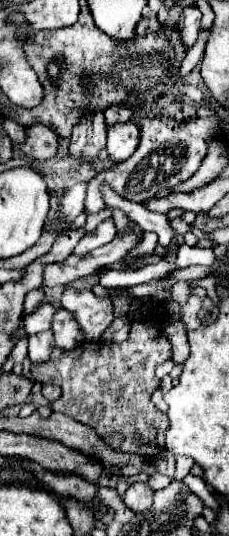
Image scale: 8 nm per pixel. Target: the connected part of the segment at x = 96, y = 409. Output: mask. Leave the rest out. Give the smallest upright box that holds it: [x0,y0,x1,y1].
[32,304,172,460]

